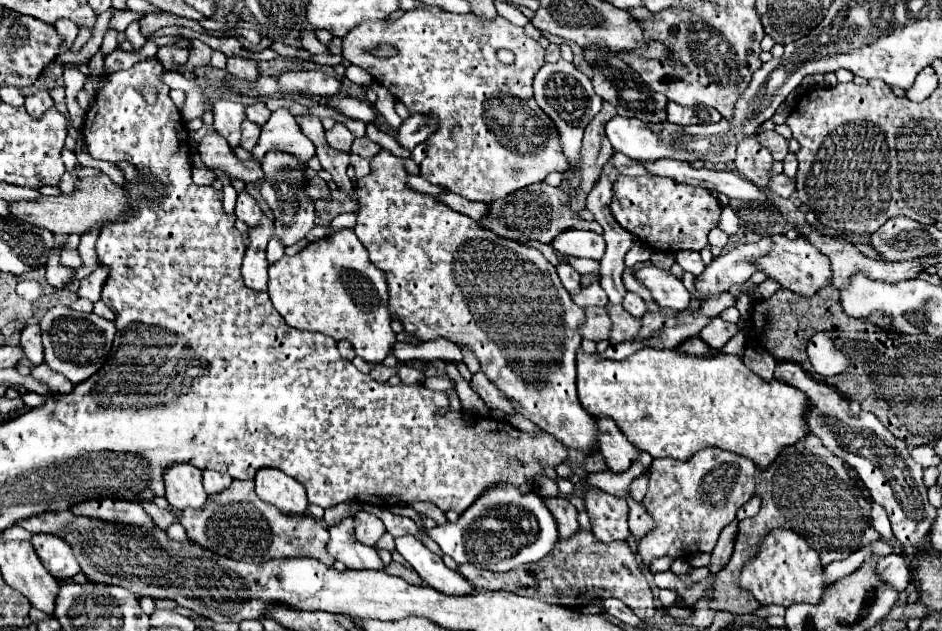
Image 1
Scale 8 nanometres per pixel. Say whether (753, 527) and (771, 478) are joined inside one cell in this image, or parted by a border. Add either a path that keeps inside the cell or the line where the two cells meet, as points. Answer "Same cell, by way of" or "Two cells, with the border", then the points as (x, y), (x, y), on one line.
Same cell, by way of (758, 527)

